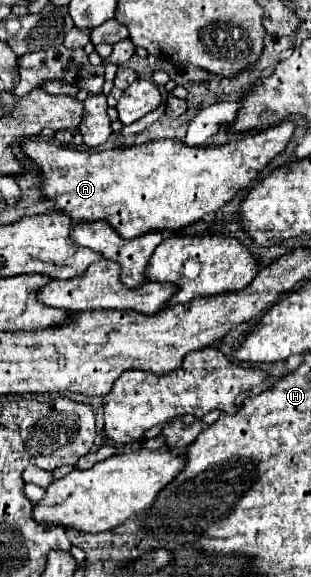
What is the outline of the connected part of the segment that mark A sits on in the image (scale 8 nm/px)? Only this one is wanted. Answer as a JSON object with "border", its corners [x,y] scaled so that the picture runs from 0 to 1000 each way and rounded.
{"border":[[[916,210],[884,220],[788,234],[781,241],[704,251],[704,255],[608,255],[569,241],[505,241],[434,255],[370,255],[350,262],[248,262],[235,255],[203,255],[158,248],[145,241],[80,244],[74,262],[132,289],[145,307],[138,338],[183,352],[183,359],[215,369],[241,386],[260,383],[344,383],[395,414],[428,414],[473,400],[576,400],[595,397],[672,369],[704,366],[730,355],[762,331],[807,321],[826,303],[904,269],[949,231],[949,213]]]}

